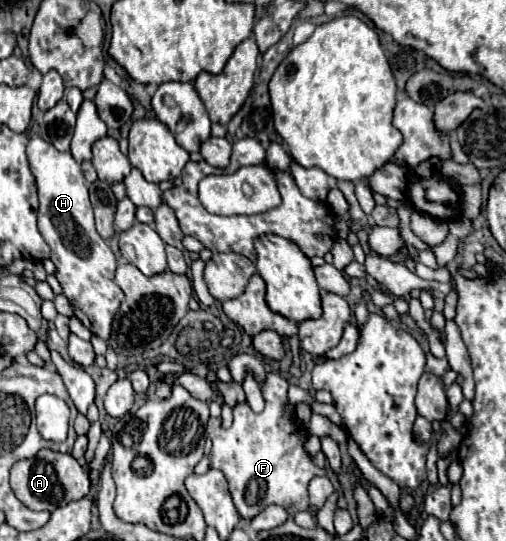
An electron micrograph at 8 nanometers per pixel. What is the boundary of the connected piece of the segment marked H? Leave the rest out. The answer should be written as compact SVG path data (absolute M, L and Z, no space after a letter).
M40 136L30 138L28 160L36 178L40 198L38 228L52 250L50 260L56 264L56 278L62 284L64 296L74 308L74 316L92 334L108 340L112 320L120 308L120 302L124 300L124 292L114 282L114 252L94 228L94 212L80 164L72 158L70 152L58 152L50 142L42 140Z

